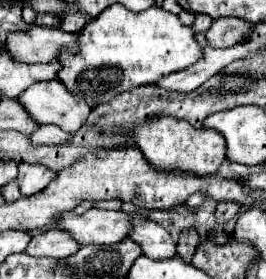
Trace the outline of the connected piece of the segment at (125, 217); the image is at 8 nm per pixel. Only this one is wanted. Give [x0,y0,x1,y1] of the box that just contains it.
[59,208,131,244]

